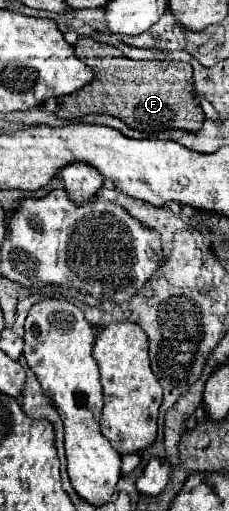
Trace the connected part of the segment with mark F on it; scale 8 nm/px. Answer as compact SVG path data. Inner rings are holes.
M102 57L102 59L82 59L92 71L94 79L80 91L72 95L64 95L58 99L56 117L60 119L78 119L88 113L106 113L124 121L130 129L144 131L144 133L160 133L166 129L184 129L196 131L204 123L204 113L194 97L194 81L192 81L192 67L182 61L132 61L126 57Z

